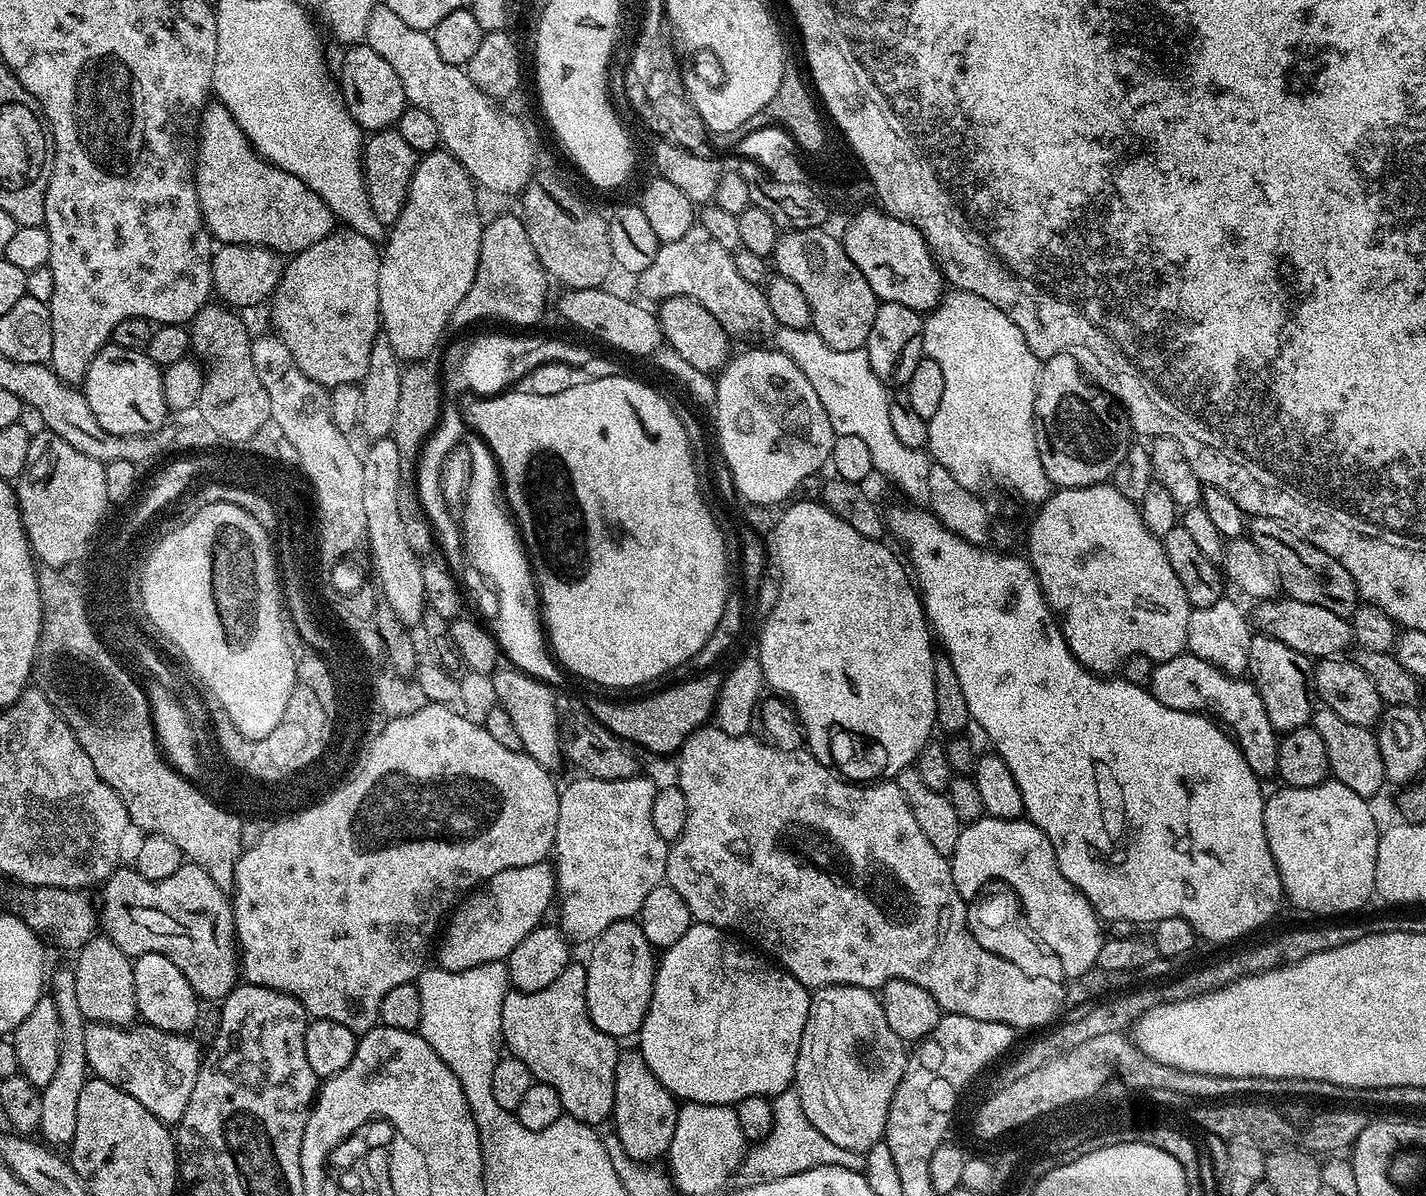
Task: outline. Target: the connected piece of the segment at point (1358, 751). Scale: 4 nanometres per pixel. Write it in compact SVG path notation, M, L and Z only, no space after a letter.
M1325 706L1317 707L1313 711L1310 727L1316 731L1318 738L1322 738L1322 746L1326 746L1331 779L1342 782L1342 786L1350 786L1354 794L1365 798L1372 798L1380 787L1385 787L1382 754L1378 750L1376 733L1372 728L1363 728L1346 722Z

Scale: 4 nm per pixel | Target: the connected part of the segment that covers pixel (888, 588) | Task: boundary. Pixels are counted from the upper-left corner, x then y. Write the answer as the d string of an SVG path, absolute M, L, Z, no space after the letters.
M819 499L800 500L797 504L789 503L783 509L784 513L780 516L780 521L776 524L776 560L774 556L774 564L780 567L780 593L776 596L776 605L772 608L772 613L768 616L768 621L764 624L764 629L760 632L760 652L758 651L758 659L762 666L762 674L764 675L765 685L773 693L779 694L787 698L792 707L795 708L797 716L800 718L800 724L804 727L804 735L806 737L807 751L811 752L812 757L818 762L831 765L833 769L844 779L853 782L880 782L885 778L895 778L899 772L904 768L909 767L915 761L916 755L924 749L925 744L928 743L930 737L934 732L934 725L936 723L936 707L934 706L934 666L936 665L936 656L932 652L932 644L934 648L934 636L930 631L928 618L924 614L924 606L920 599L920 593L917 585L914 583L913 577L910 575L909 569L891 552L890 549L884 545L880 540L871 540L862 534L858 534L858 530L854 530L854 526L846 526L846 522L842 522L842 518L838 518L826 505Z

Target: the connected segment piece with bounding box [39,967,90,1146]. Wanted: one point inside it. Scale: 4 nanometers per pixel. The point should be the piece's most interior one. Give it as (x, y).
(60, 1096)

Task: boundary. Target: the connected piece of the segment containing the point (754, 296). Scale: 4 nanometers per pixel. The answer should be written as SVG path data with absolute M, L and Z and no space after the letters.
M699 226L686 230L686 234L682 234L682 238L663 241L658 254L654 254L654 262L650 262L650 266L646 266L646 270L638 273L635 280L636 288L645 296L645 298L643 297L645 301L659 302L666 298L685 296L694 298L694 302L702 302L702 306L706 306L706 310L710 310L710 314L714 314L714 318L718 318L722 330L726 330L729 337L732 338L745 336L746 339L752 340L755 336L771 337L778 327L774 314L770 310L770 302L765 289L761 285L746 282L746 278L742 278L738 274L738 266L734 266L733 253L729 249L723 248L705 228Z

